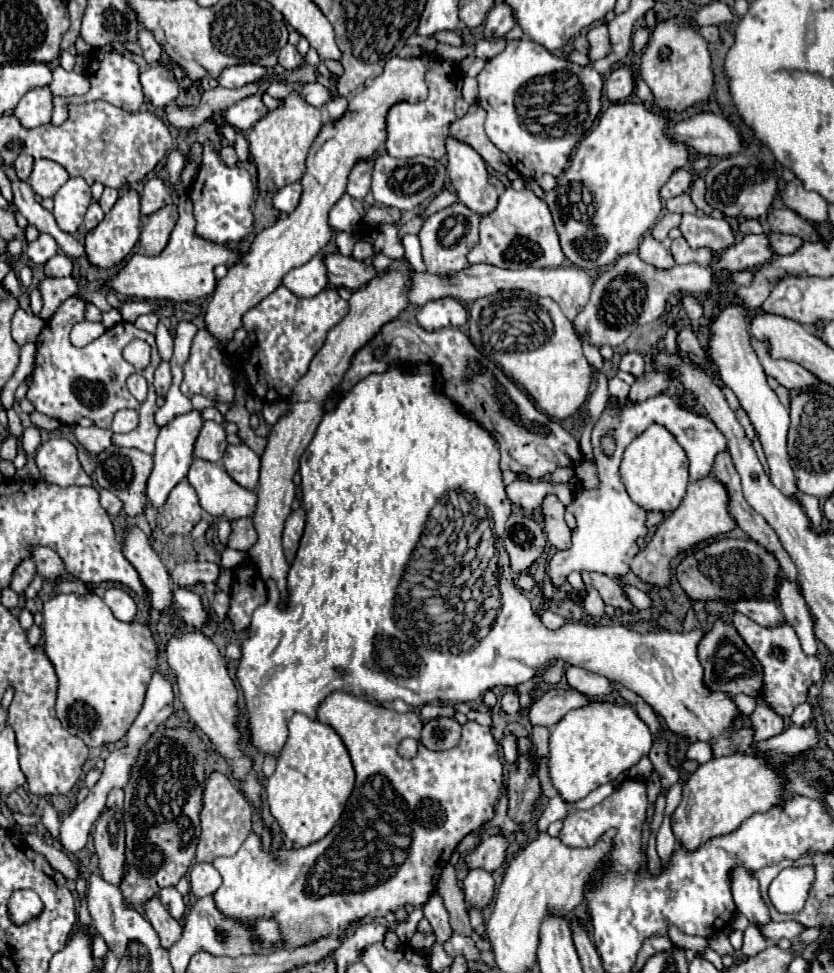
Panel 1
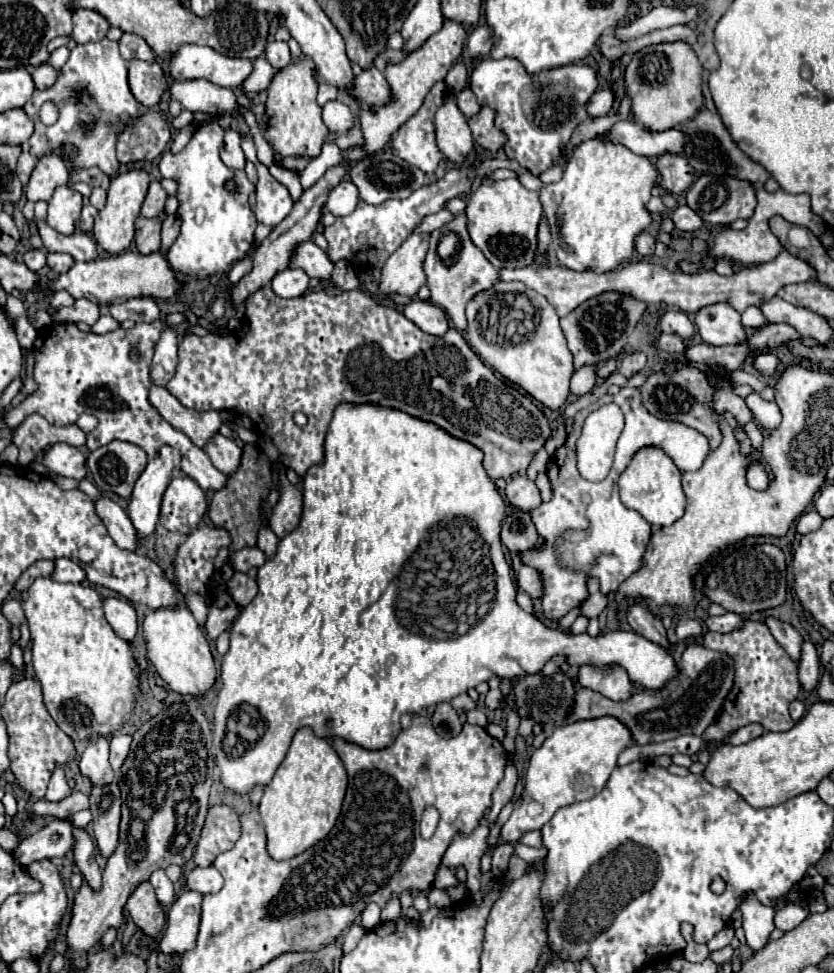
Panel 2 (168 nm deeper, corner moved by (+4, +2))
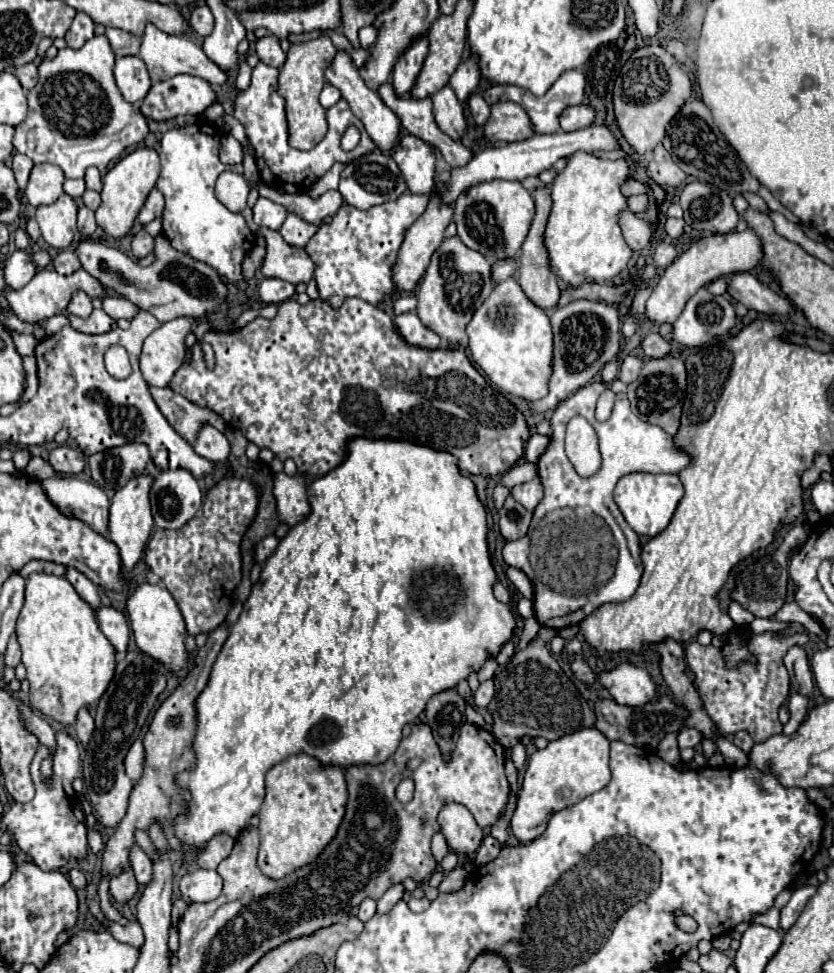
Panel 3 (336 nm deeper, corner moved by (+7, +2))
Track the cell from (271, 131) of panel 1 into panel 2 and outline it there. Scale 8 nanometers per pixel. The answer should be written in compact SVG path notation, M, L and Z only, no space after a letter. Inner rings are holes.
M302 55L292 59L290 65L280 69L270 87L266 99L266 113L270 121L270 129L264 133L266 141L278 151L280 155L308 155L318 157L324 137L328 135L328 127L322 121L322 107L316 103L316 65L310 57Z

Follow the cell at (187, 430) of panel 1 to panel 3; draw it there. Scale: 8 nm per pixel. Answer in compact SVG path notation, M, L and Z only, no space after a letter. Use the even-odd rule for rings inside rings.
M141 473L133 477L121 491L115 493L111 501L111 517L109 517L109 539L119 547L123 571L131 571L139 557L145 551L145 545L149 541L151 529L153 529L153 515L149 505L149 485L153 485L153 475Z

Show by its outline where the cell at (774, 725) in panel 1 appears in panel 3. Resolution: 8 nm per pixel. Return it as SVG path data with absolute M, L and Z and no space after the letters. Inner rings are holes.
M741 731L741 733L735 733L733 735L733 743L741 749L741 751L745 751L745 753L749 753L749 749L753 747L753 737L749 737L749 733L745 733L745 731Z

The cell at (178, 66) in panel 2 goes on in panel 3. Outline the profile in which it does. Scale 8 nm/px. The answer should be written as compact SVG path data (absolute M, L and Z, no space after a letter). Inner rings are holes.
M147 25L145 35L141 39L139 57L145 61L153 83L165 81L165 79L175 77L179 73L189 73L189 75L203 77L211 85L223 85L229 79L229 77L225 77L225 73L221 73L221 69L217 69L217 65L213 65L213 61L209 61L209 57L205 57L203 49L197 43L193 43L191 37L187 37L187 35L169 35L169 33L163 33L161 29L157 29L155 25Z

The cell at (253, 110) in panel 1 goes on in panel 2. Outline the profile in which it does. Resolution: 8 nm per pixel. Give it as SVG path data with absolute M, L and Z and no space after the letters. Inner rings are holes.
M186 79L186 81L174 81L170 87L170 99L176 99L182 103L184 109L192 113L234 113L238 109L236 97L232 89L220 87L210 83L208 79Z

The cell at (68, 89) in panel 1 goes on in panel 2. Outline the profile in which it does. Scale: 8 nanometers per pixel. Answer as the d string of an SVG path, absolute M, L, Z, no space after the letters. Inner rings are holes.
M48 63L36 67L36 69L32 71L32 81L34 81L36 89L46 89L48 85L54 85L56 73L58 73L58 71L56 71L54 67L50 67Z

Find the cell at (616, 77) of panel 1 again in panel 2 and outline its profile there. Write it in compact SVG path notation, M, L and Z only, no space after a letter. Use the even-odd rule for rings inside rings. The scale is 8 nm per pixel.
M602 89L602 91L596 91L590 101L588 101L588 107L586 107L586 113L590 119L598 119L598 117L604 117L608 115L608 111L612 109L612 103L614 103L614 93L610 89Z

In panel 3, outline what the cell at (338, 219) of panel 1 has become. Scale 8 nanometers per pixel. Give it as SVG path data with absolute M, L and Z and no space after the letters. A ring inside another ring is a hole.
M291 213L291 215L285 219L285 223L281 225L279 233L281 233L281 237L283 237L289 245L305 247L307 241L313 237L313 233L317 233L317 229L319 229L321 225L327 225L331 220L331 217L327 217L323 223L313 225L313 223L307 223L307 221L303 221L303 219L299 219L299 217L295 217L295 215Z

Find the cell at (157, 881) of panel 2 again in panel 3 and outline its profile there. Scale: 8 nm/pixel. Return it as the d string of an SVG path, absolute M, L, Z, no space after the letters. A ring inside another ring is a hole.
M137 845L131 849L131 867L141 885L149 885L149 881L153 881L153 863Z

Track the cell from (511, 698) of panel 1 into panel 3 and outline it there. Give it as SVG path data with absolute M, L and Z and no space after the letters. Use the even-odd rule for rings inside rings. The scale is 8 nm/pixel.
M485 681L485 683L481 683L481 685L479 685L479 689L477 689L477 691L475 691L475 695L473 695L475 705L485 709L485 707L489 705L489 701L493 699L493 693L495 693L495 689L493 689L493 681Z

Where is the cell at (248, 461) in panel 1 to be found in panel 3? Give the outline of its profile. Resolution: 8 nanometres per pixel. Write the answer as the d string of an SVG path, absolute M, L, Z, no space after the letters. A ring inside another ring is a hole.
M203 425L195 441L195 451L213 463L223 463L231 455L231 445L221 431L211 425Z

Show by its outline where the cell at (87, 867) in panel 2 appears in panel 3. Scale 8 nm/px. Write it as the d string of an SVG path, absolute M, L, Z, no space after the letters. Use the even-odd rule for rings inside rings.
M57 733L57 749L51 751L45 745L39 745L37 755L31 763L31 777L37 789L33 801L15 803L3 815L1 825L13 833L19 849L33 857L33 861L44 871L60 870L71 858L77 861L87 859L89 845L87 845L88 829L85 825L85 815L71 787L73 779L79 775L81 775L81 763L79 763L79 747L75 739L71 739L67 733ZM47 757L53 757L53 775L49 783L45 783L45 777L41 775L39 769L41 761Z

